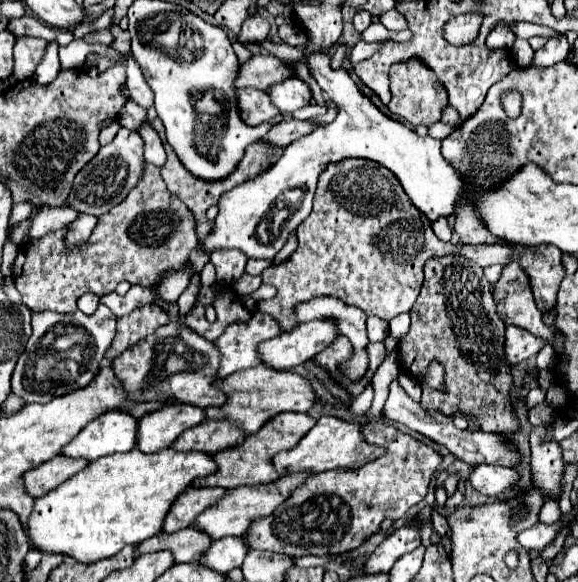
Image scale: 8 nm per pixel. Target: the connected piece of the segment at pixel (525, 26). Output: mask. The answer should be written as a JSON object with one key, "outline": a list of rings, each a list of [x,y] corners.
{"outline":[[[516,22],[514,26],[508,26],[518,38],[524,38],[524,40],[530,40],[532,36],[546,36],[546,38],[556,38],[556,36],[562,36],[560,32],[552,30],[552,28],[546,28],[546,26],[538,26],[538,24],[530,24],[530,22]]]}

